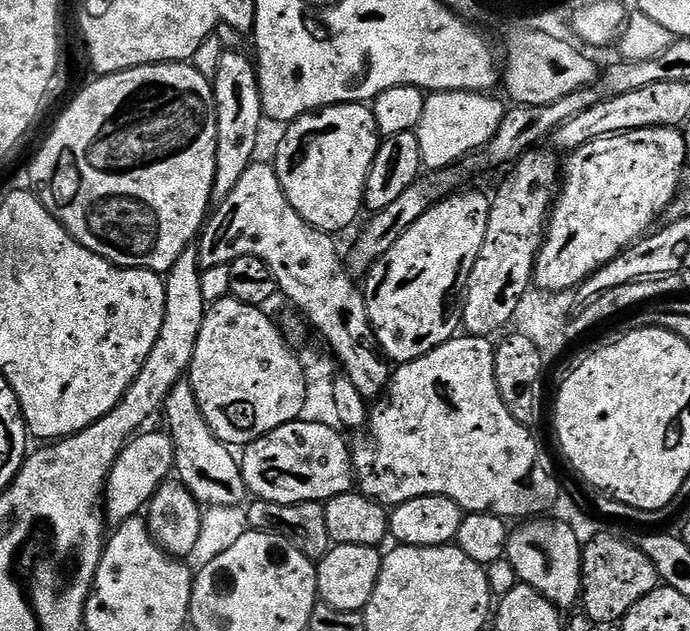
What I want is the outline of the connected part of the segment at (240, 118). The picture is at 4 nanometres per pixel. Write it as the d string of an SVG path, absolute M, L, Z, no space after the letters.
M225 50L214 77L216 94L216 121L218 138L216 139L216 177L212 183L213 209L220 208L226 198L238 186L238 178L254 163L254 146L258 134L265 123L264 103L260 97L260 82L257 69L240 52Z

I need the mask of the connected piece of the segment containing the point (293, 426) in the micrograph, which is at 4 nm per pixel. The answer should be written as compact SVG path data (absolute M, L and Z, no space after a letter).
M308 418L291 420L272 432L243 445L244 457L240 460L239 475L243 476L247 491L253 497L275 504L301 504L307 500L327 502L333 496L349 491L352 484L352 464L348 461L348 448L344 440L328 424L311 424Z

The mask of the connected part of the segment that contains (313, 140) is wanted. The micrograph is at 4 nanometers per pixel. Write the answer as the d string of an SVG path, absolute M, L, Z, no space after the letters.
M364 102L334 104L331 108L321 108L301 116L299 120L291 121L287 128L288 133L285 134L280 149L277 152L275 149L274 167L290 206L294 206L294 210L306 223L319 228L321 232L337 234L352 223L355 225L356 215L364 208L366 178L382 143L371 107Z

